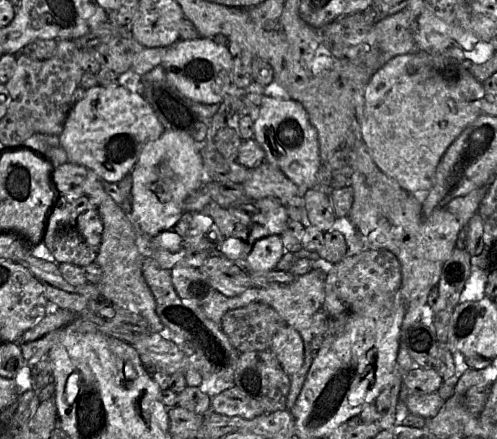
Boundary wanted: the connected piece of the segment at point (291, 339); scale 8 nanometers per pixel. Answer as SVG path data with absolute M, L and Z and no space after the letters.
M285 324L273 336L270 349L287 375L292 376L304 362L304 342L292 326Z

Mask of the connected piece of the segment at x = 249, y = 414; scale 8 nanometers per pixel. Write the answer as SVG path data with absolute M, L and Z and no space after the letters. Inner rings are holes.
M235 386L211 398L210 411L243 419L253 419L265 414L259 404L248 399Z

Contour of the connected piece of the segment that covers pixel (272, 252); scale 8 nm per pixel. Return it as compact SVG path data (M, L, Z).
M282 236L268 237L259 241L245 260L245 270L250 273L265 273L278 270L286 256Z

